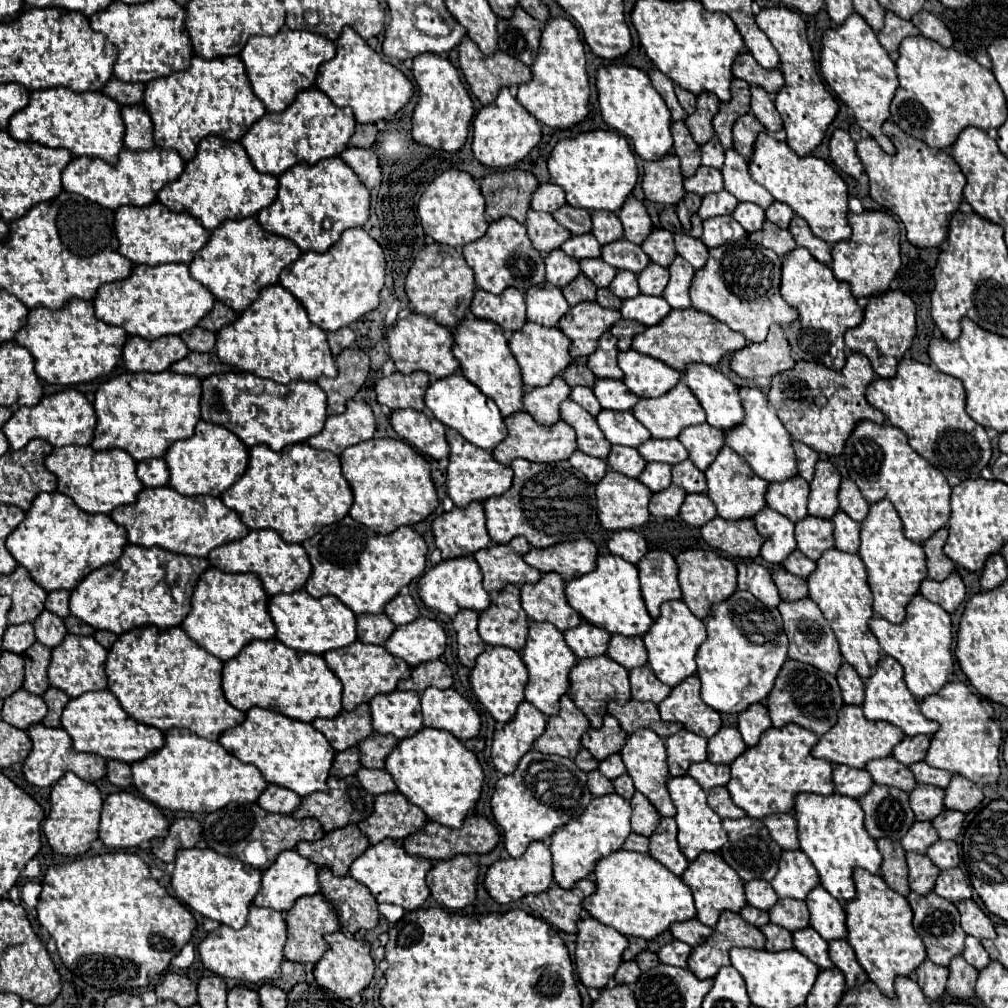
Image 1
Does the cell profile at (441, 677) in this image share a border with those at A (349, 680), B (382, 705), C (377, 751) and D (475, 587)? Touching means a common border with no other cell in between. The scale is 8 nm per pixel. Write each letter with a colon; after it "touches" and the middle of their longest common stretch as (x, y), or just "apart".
A: touches (404, 679)
B: touches (408, 690)
C: apart
D: apart

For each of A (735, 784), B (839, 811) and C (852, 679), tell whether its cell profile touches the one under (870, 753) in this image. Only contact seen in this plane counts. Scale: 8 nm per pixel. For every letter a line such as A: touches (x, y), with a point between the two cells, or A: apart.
A: touches (818, 757)
B: apart
C: touches (852, 704)

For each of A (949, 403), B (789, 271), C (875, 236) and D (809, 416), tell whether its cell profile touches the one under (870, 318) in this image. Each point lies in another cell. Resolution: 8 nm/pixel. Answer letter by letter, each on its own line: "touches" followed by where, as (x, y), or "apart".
A: touches (894, 373)
B: touches (852, 327)
C: touches (879, 293)
D: touches (868, 360)

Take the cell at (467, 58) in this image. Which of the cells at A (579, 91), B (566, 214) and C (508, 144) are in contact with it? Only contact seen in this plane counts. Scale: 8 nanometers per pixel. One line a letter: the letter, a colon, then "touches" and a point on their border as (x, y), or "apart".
A: touches (530, 77)
B: apart
C: touches (496, 95)

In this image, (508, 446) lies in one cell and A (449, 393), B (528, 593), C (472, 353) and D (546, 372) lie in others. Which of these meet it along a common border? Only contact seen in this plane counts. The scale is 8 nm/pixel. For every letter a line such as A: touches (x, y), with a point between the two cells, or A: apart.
A: touches (505, 436)
B: apart
C: touches (513, 412)
D: apart

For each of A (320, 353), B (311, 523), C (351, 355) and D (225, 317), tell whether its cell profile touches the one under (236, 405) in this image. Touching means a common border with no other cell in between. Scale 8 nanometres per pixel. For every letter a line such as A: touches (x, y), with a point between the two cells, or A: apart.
A: touches (270, 378)
B: touches (277, 450)
C: touches (324, 394)
D: apart

